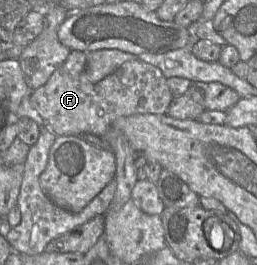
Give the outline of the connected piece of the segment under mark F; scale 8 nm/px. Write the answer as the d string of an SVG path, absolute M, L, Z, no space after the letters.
M71 50L46 84L31 92L30 103L46 121L46 127L56 136L82 137L92 133L108 143L116 159L116 191L109 211L117 211L131 199L138 180L133 162L135 150L125 134L113 127L113 122L119 117L134 114L166 114L173 95L161 70L139 58L125 62L95 84L88 80L85 68L86 53Z

